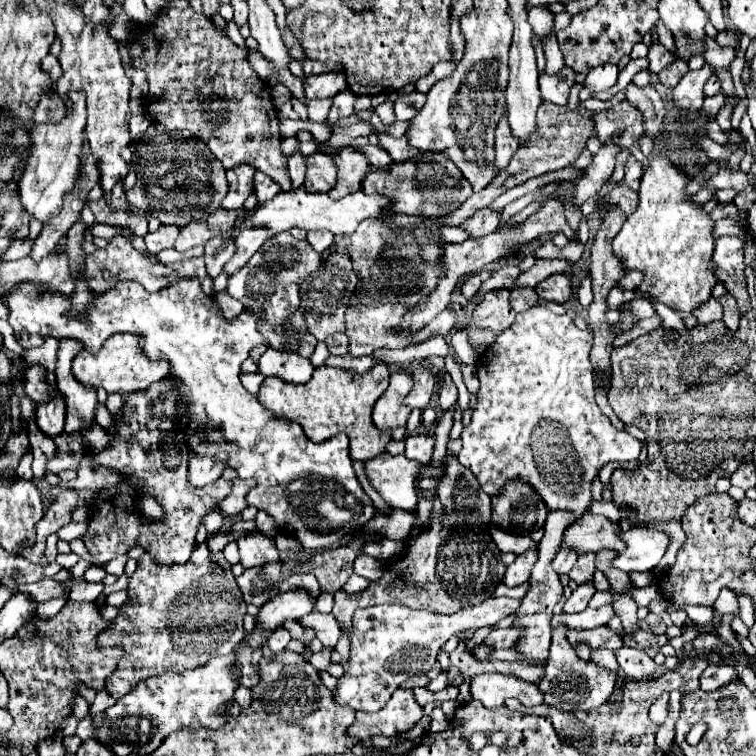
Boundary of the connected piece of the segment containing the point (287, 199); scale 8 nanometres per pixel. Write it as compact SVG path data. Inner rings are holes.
M297 187L293 191L281 191L277 197L263 201L259 205L255 205L253 209L237 209L237 225L231 231L231 237L235 237L235 233L241 233L243 229L251 229L251 227L259 227L259 229L267 229L271 235L277 235L281 231L289 231L291 227L299 227L299 229L327 229L331 233L351 233L353 229L357 229L357 225L365 219L365 217L379 217L381 211L387 207L387 199L385 197L377 197L377 195L365 195L363 191L351 193L339 201L331 199L325 193L307 193L303 187Z

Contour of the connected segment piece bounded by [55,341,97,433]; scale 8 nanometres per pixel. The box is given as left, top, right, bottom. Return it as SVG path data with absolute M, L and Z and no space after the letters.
M61 341L59 347L59 361L57 361L57 387L65 393L67 401L67 419L65 419L65 433L81 433L95 423L95 409L97 409L97 393L95 389L85 389L85 385L77 385L71 361L81 351L77 341Z

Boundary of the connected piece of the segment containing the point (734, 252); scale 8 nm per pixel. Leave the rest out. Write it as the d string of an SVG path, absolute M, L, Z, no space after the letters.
M721 237L715 241L715 251L713 251L713 263L715 267L711 269L713 275L717 277L719 283L723 283L723 287L727 289L729 295L733 295L737 299L737 307L741 311L741 315L745 315L747 309L751 309L751 299L747 293L747 285L745 285L745 277L743 277L743 241L737 237Z

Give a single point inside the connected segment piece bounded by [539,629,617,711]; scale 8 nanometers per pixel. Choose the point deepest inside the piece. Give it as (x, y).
(571, 684)

